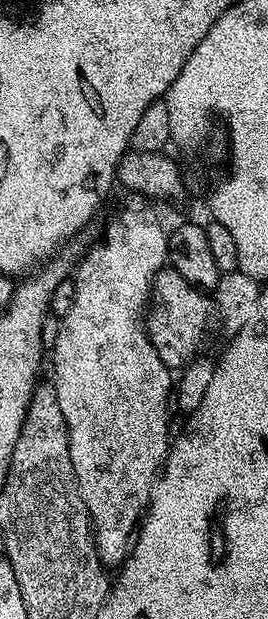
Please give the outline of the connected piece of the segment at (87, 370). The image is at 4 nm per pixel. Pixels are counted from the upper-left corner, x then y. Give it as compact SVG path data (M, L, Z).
M127 208L120 216L115 216L107 224L107 229L103 232L103 237L99 240L99 248L95 248L83 261L79 264L79 269L74 269L73 279L76 286L76 293L73 296L73 306L69 306L69 314L65 314L61 317L60 330L57 334L57 342L53 345L53 352L55 352L55 377L53 377L53 383L55 386L55 393L57 394L57 402L61 402L61 414L65 414L65 422L67 423L67 429L69 430L69 458L73 462L73 474L77 478L77 486L79 487L79 493L81 498L85 502L87 512L91 516L91 526L95 534L95 545L97 546L97 554L99 560L103 564L103 567L108 570L118 569L127 560L127 555L131 553L132 543L137 535L137 529L147 511L147 504L151 501L151 489L155 487L156 479L163 467L163 461L167 459L167 453L169 451L169 436L167 440L167 404L169 408L169 401L173 396L173 372L165 366L165 362L161 362L161 357L158 356L157 350L153 350L153 342L147 336L147 330L144 324L145 309L148 307L151 299L151 283L155 281L155 276L158 274L163 267L167 264L167 237L168 233L163 232L163 228L155 220L150 220L147 217L147 212L143 208Z

